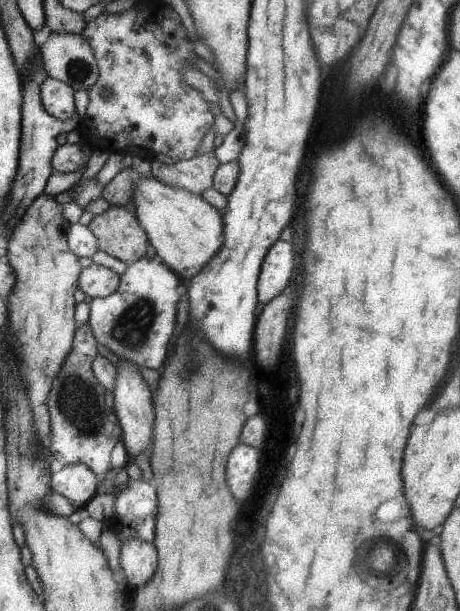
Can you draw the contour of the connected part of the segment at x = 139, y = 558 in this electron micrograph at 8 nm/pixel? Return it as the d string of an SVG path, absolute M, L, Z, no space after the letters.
M129 538L120 544L119 568L127 588L143 586L157 568L157 553L151 542Z

